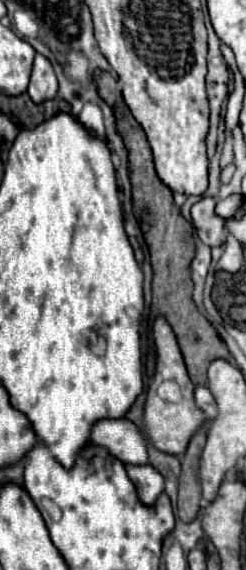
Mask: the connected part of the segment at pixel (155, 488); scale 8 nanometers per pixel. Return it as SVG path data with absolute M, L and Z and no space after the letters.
M125 465L125 467L127 467L129 479L137 487L139 499L145 505L153 505L165 485L161 473L153 465Z

